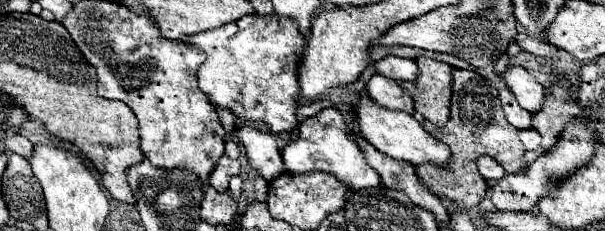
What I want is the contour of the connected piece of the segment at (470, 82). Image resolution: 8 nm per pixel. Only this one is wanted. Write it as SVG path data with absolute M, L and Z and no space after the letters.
M461 68L453 70L453 82L457 82L457 90L453 92L453 98L451 98L449 122L441 128L433 128L433 124L427 120L423 122L423 128L431 136L445 142L451 148L451 166L447 166L447 170L439 170L439 166L415 166L415 172L433 194L445 196L457 208L467 210L477 206L487 192L487 184L477 174L477 166L475 166L475 160L479 156L483 154L493 156L505 168L507 174L523 172L527 168L527 162L523 158L525 146L519 140L519 130L505 120L497 88L493 88L491 82L485 80L481 74L471 70L461 70Z

